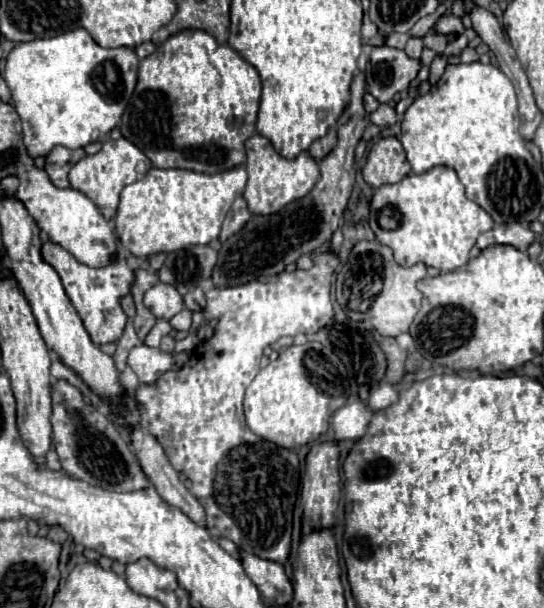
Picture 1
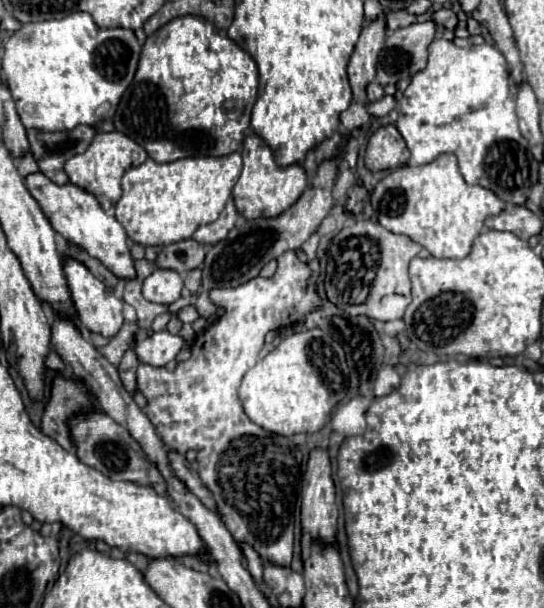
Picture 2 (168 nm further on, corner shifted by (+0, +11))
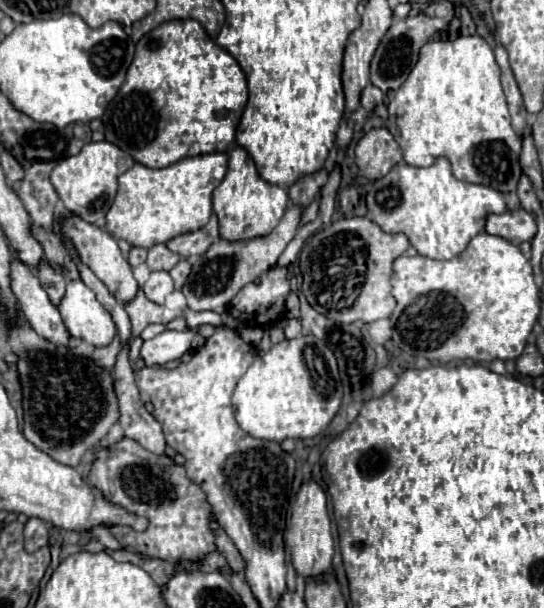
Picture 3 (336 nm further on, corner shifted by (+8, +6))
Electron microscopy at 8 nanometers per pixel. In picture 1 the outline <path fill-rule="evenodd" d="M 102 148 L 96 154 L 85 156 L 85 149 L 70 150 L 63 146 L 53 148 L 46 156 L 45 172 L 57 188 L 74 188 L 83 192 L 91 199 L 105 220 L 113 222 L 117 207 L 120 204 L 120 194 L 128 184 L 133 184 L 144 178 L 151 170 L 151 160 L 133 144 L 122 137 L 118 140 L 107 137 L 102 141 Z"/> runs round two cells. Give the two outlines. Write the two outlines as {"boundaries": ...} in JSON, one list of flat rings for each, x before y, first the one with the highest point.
{"boundaries":[[[107,137,102,141,102,148,96,154,90,154,79,160,69,171,70,188,83,192,91,199,105,220,113,222,117,207,120,204,120,194,128,184,133,184,144,178,151,170,151,160,133,144,122,137,118,140]],[[63,146,53,148,46,156,45,172,57,188,69,188,69,171,85,157,85,149,70,150]]]}

